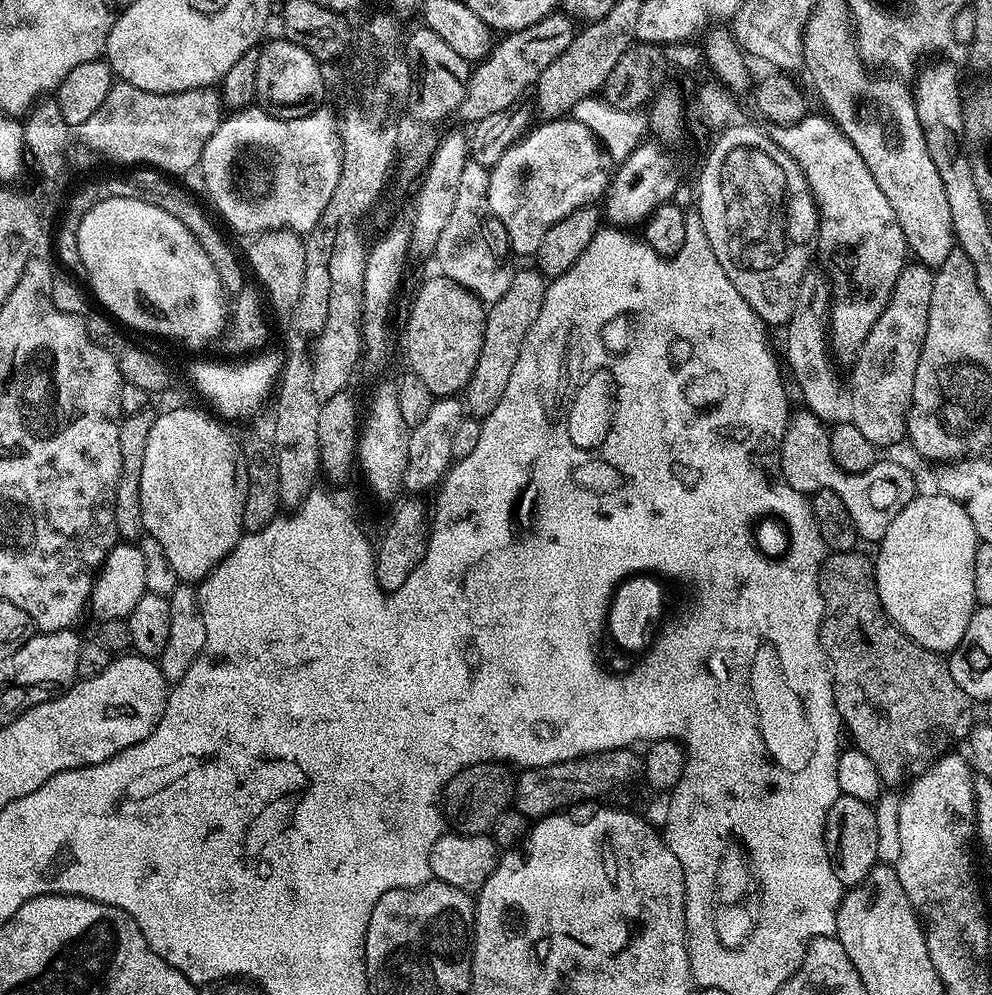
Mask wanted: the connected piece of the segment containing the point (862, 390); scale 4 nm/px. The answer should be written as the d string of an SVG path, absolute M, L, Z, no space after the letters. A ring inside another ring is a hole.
M905 264L902 274L898 274L898 282L894 282L886 310L882 310L878 322L874 322L870 334L866 334L864 345L854 357L856 365L852 368L852 386L850 384L851 424L858 426L858 430L862 430L874 445L896 444L905 439L908 407L914 394L922 342L926 338L935 277L936 272L924 264Z

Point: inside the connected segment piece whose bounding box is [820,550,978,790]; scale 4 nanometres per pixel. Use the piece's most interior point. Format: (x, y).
(900, 703)

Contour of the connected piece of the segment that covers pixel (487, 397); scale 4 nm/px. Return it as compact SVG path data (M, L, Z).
M532 266L524 270L517 269L512 275L509 290L487 309L481 353L464 391L467 411L473 417L483 420L506 394L507 383L510 382L530 327L537 321L542 306L547 303L547 285L547 277L539 269Z

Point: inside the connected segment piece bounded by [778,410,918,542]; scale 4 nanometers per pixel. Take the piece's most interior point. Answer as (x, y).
(874, 498)

